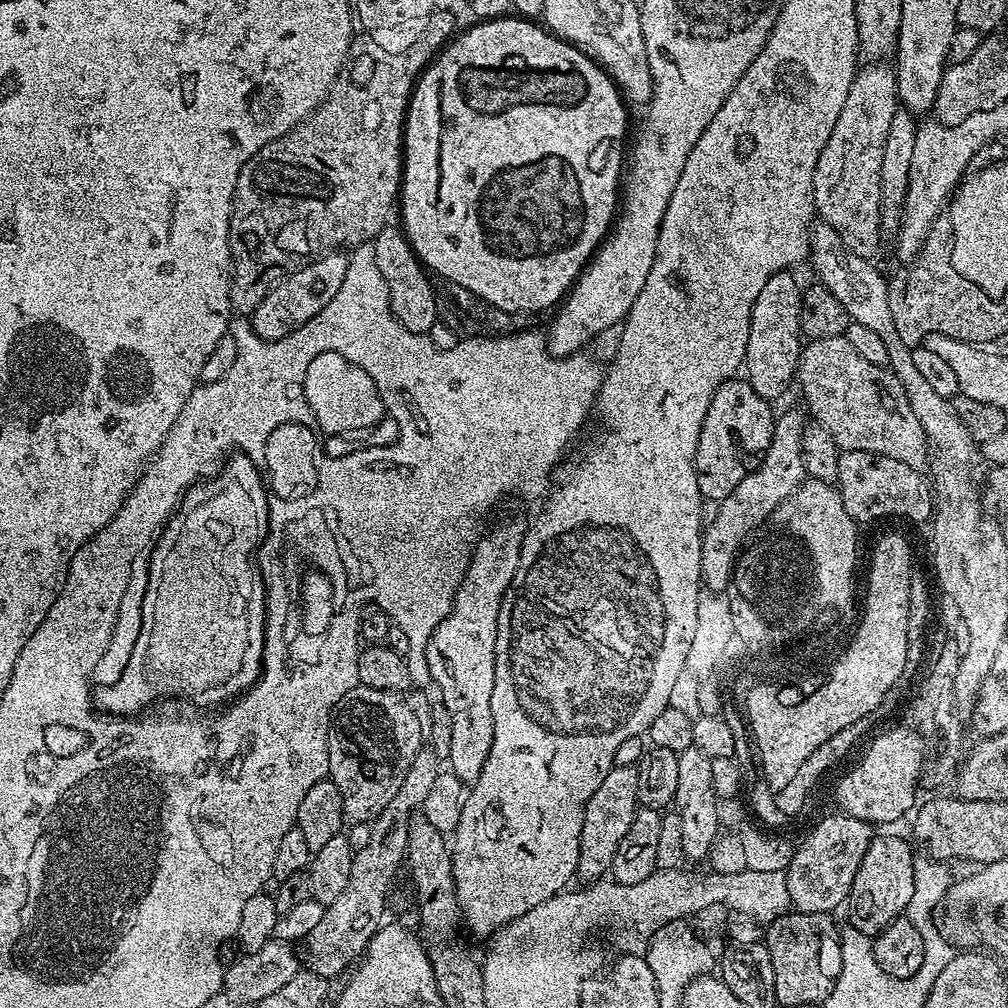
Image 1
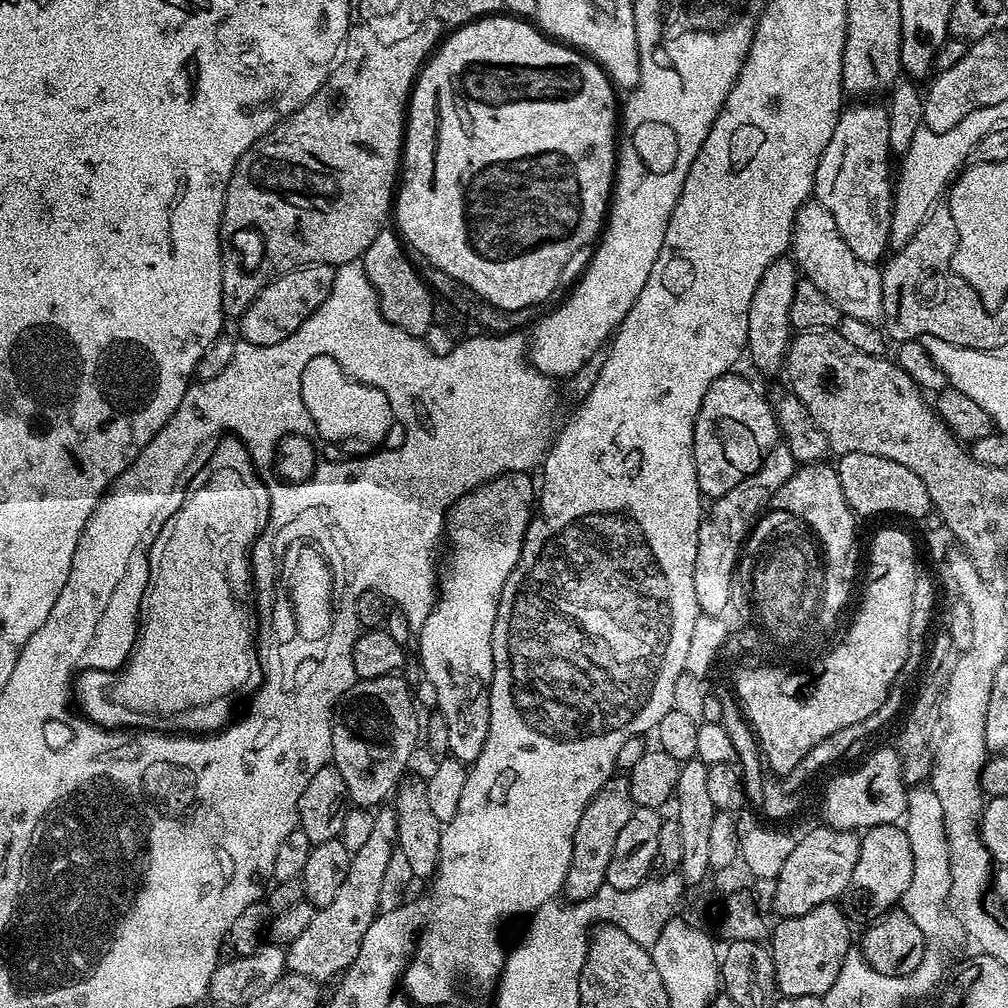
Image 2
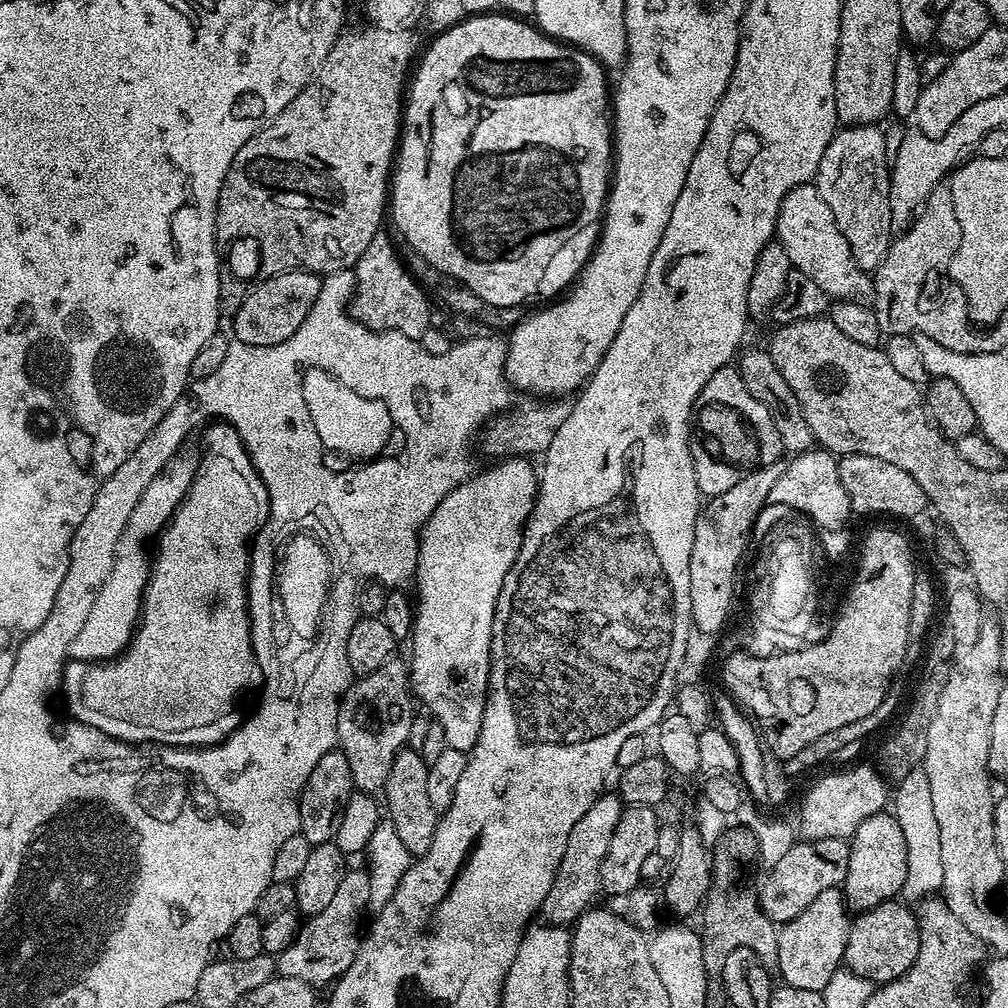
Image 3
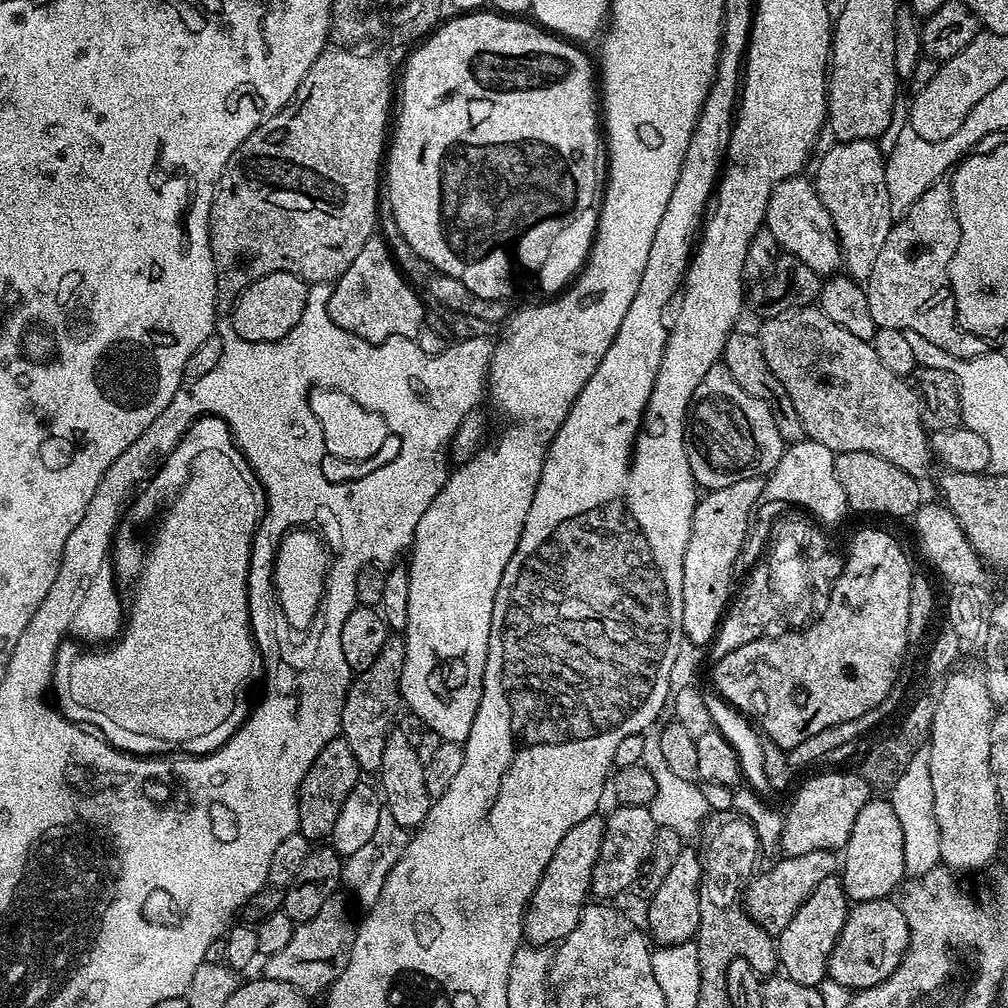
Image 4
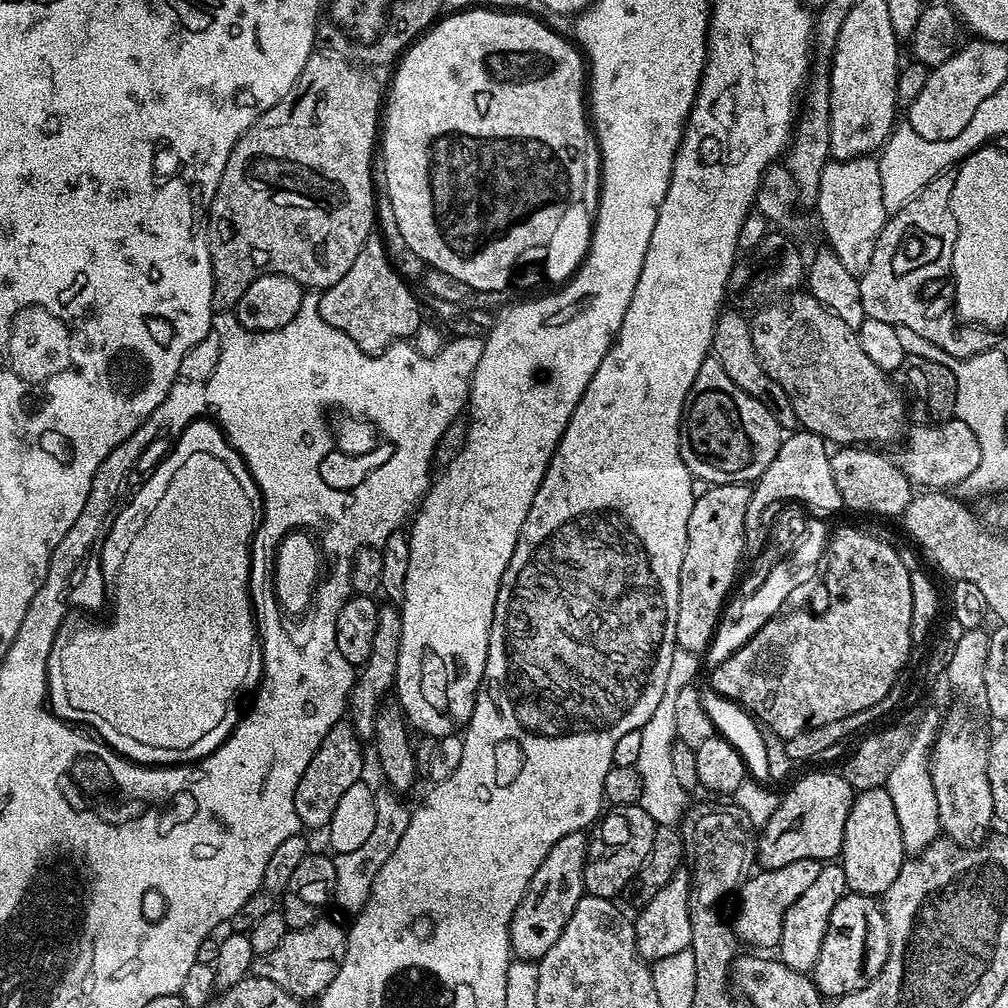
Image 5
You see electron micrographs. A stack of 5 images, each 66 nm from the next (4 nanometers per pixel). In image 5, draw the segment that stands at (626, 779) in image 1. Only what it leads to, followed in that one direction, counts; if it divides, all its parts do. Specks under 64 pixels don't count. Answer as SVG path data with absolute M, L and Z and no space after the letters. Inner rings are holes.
M584 832L566 834L566 838L558 838L554 846L550 846L550 854L542 858L542 866L534 870L534 878L530 878L530 886L518 902L518 910L510 918L510 946L512 954L518 960L539 962L558 942L558 934L566 926L570 914L574 914L574 906L585 896L584 867L588 865L588 836Z

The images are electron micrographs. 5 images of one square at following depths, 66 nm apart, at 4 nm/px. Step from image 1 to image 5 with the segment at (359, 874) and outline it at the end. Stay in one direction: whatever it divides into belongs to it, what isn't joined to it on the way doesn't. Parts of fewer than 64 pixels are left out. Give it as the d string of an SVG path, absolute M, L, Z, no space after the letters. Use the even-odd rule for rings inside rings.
M321 918L308 928L289 930L286 938L270 954L255 957L252 962L251 975L270 978L274 986L282 986L286 994L301 1002L315 1001L334 982L334 974L342 966L346 958L346 942L348 933L345 925L335 924L332 920Z

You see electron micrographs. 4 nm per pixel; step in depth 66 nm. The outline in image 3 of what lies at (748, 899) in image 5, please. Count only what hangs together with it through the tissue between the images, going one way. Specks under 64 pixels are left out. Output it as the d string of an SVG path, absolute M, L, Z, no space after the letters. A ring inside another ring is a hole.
M838 838L821 840L801 839L774 867L767 869L764 881L760 884L760 909L778 926L798 918L822 890L840 888L850 866L849 841Z

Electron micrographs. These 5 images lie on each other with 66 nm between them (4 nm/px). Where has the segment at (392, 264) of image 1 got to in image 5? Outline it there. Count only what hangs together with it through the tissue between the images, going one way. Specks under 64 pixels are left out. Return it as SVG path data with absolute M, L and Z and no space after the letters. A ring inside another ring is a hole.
M379 235L369 236L354 266L334 282L334 286L320 292L320 313L330 326L342 330L363 352L379 354L392 344L415 337L422 323L422 304L411 292L409 281L397 274L388 261L388 251Z

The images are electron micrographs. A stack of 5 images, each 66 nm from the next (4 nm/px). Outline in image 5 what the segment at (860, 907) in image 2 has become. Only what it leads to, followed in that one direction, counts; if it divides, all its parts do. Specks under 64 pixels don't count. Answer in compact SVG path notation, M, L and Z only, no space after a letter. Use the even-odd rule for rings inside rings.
M887 787L866 789L855 793L850 814L846 818L844 831L844 845L840 851L848 892L857 892L863 896L873 898L883 897L886 890L890 890L894 878L898 878L898 870L902 870L906 859L904 843L902 842L902 826L898 826L898 813L894 811L894 801L891 800Z

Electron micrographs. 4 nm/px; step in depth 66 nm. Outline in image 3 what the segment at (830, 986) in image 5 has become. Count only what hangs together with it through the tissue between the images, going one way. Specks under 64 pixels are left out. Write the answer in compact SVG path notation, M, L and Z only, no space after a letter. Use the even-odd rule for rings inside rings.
M893 898L874 906L869 912L859 913L848 925L843 967L876 986L889 984L906 974L906 970L914 966L914 958L918 958L920 945L920 921L917 913L907 907L911 908Z

